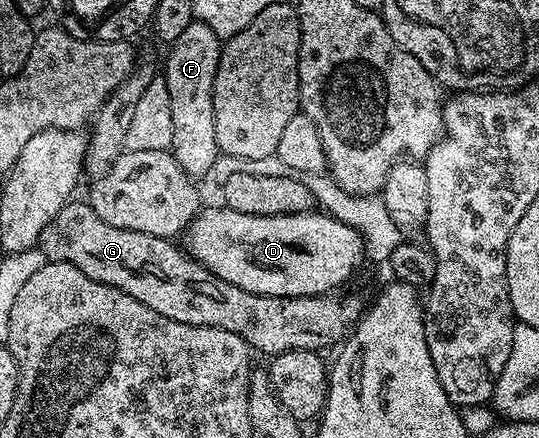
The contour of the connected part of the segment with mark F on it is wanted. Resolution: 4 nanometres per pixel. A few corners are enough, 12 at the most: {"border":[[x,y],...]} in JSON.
{"border":[[194,20],[168,47],[171,153],[194,180],[219,159],[222,39]]}

